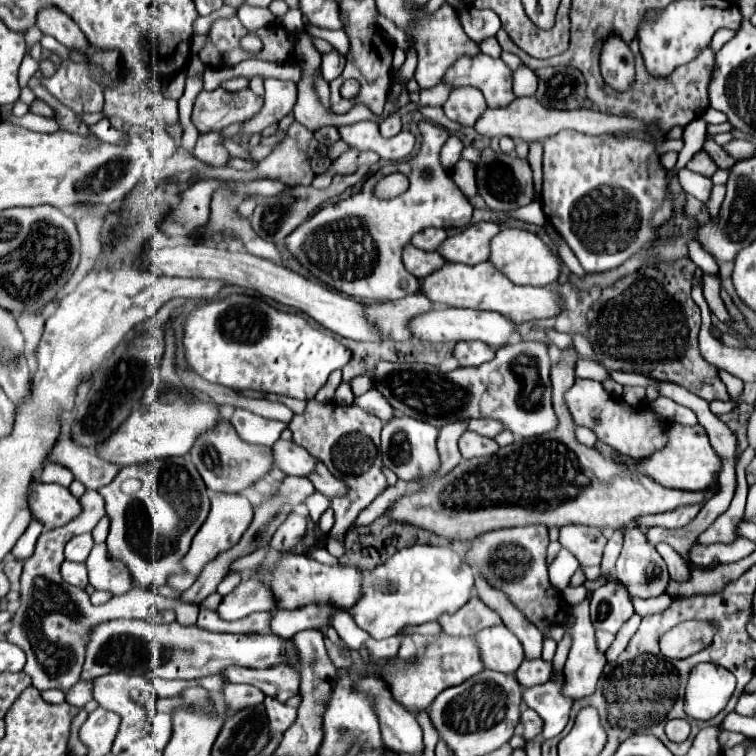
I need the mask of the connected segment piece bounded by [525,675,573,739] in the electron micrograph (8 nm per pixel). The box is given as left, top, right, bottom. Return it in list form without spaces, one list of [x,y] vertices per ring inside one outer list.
[[[553,677],[545,685],[537,685],[525,691],[525,703],[539,713],[543,719],[543,739],[553,739],[563,731],[563,727],[569,721],[569,709],[573,701],[567,701],[567,697],[559,697],[563,677]]]

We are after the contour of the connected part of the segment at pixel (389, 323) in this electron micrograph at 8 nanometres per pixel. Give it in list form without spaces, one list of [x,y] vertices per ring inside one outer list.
[[[423,293],[407,295],[399,301],[389,301],[381,305],[365,305],[367,315],[375,321],[375,327],[389,333],[393,341],[407,341],[413,337],[409,331],[409,321],[421,313],[431,311],[435,305]]]

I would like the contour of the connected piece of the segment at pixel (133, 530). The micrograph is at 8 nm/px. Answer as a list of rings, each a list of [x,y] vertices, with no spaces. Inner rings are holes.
[[[187,457],[153,459],[153,461],[147,461],[147,463],[141,463],[141,465],[123,467],[119,471],[119,475],[109,485],[99,489],[99,493],[105,499],[105,511],[107,511],[107,515],[111,519],[109,537],[107,537],[109,557],[121,561],[129,569],[133,587],[151,589],[151,587],[167,585],[169,575],[183,571],[179,561],[189,551],[191,539],[199,531],[203,521],[207,519],[209,507],[211,507],[207,489],[203,485],[203,479],[199,477],[199,471],[195,469],[195,465]],[[125,479],[139,479],[141,481],[141,489],[137,489],[135,493],[125,493],[123,487],[121,487],[125,483]],[[145,521],[149,521],[149,525],[153,527],[153,533],[143,533]]]

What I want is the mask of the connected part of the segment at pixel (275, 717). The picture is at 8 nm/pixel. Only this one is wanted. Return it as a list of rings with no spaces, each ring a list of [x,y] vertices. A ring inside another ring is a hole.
[[[293,695],[287,701],[279,701],[275,697],[265,697],[265,709],[267,715],[271,717],[271,733],[283,733],[291,721],[297,719],[297,705],[301,703],[301,695]]]

